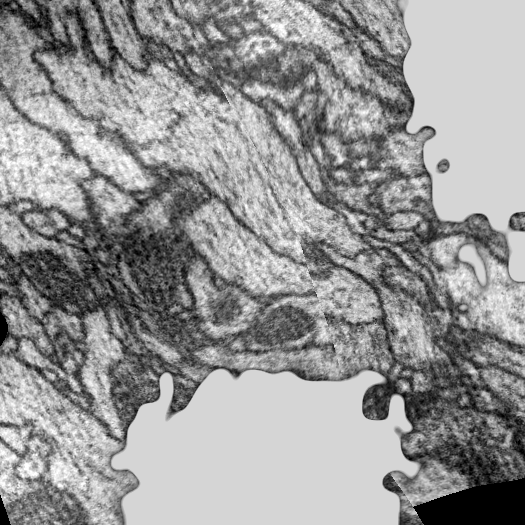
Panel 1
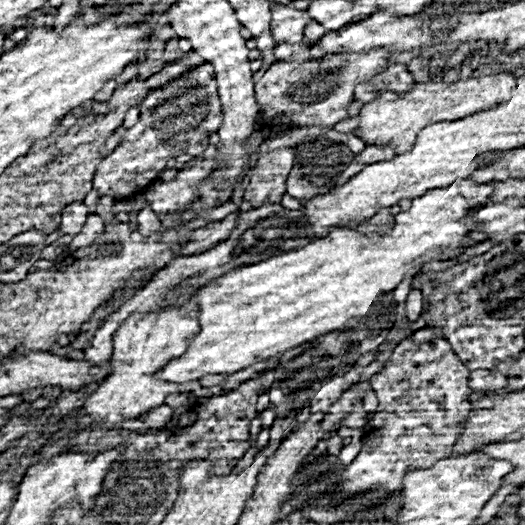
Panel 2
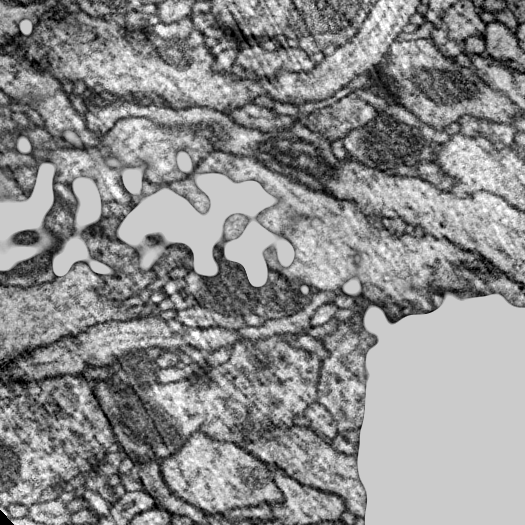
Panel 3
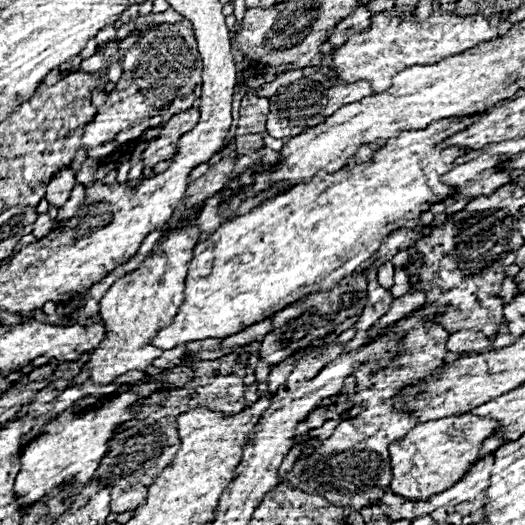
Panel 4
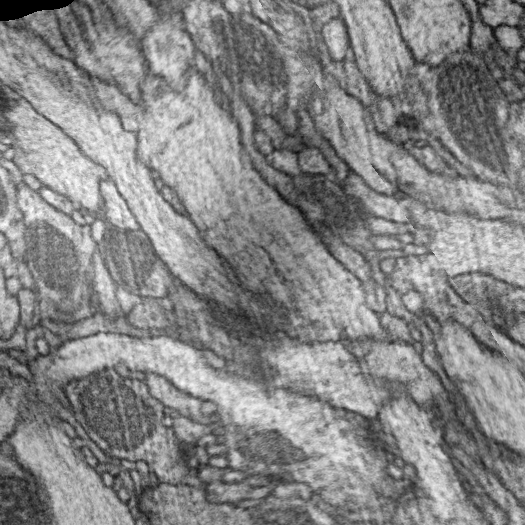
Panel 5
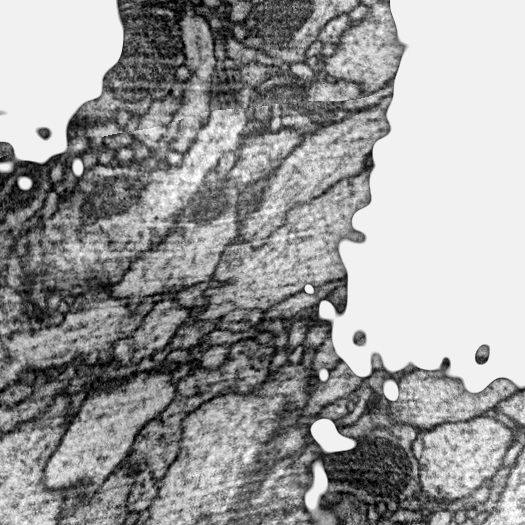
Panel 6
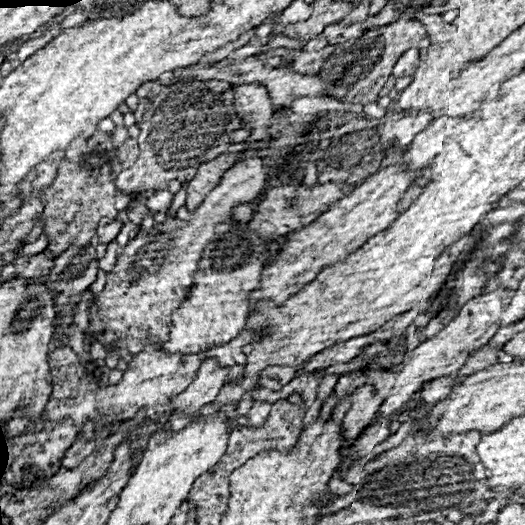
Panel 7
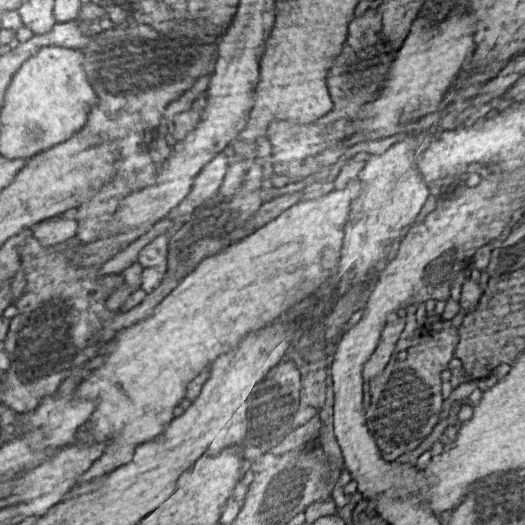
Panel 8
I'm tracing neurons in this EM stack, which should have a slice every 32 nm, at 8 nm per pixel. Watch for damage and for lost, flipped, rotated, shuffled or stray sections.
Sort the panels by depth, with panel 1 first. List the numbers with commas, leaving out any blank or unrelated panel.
1, 7, 6, 5, 8, 4, 3, 2

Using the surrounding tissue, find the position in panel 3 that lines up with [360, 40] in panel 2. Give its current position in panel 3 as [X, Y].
[501, 83]

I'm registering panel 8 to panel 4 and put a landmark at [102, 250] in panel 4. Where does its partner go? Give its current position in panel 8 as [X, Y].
[429, 241]

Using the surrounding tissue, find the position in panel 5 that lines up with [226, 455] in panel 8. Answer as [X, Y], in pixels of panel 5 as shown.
[99, 200]

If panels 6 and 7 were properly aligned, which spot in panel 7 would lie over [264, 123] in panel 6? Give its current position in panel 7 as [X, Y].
[295, 182]

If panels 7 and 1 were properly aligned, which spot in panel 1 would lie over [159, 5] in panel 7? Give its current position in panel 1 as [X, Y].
[54, 475]

